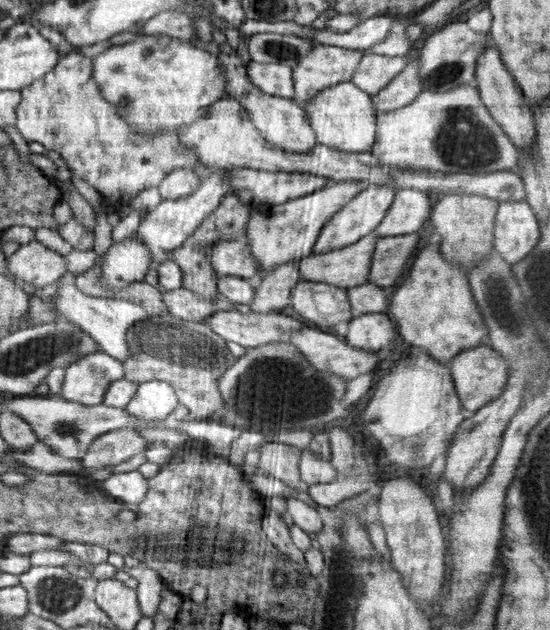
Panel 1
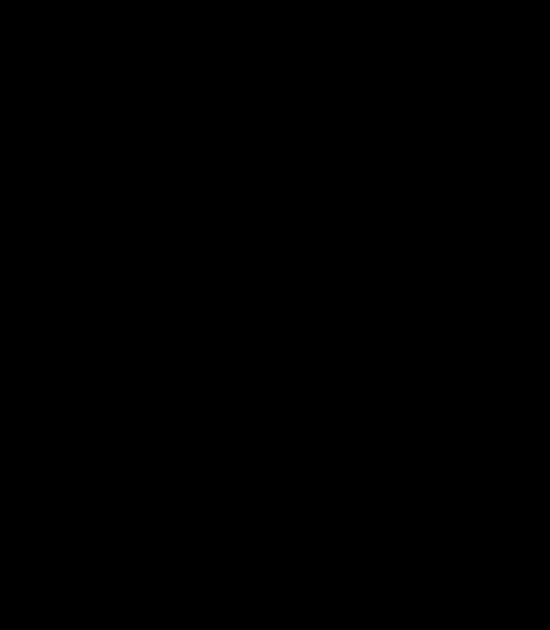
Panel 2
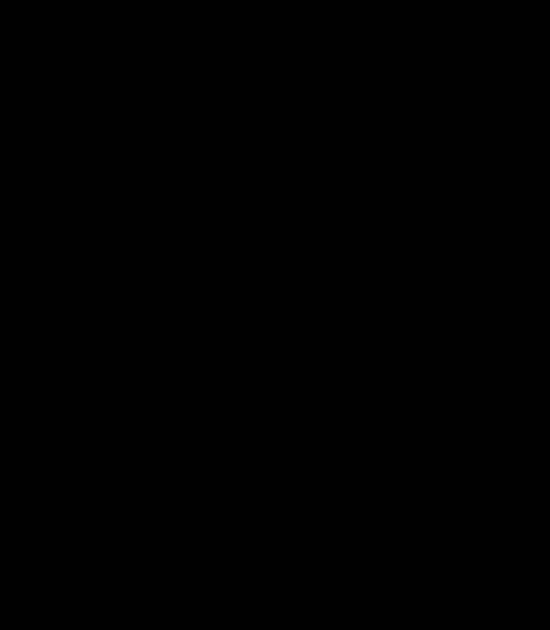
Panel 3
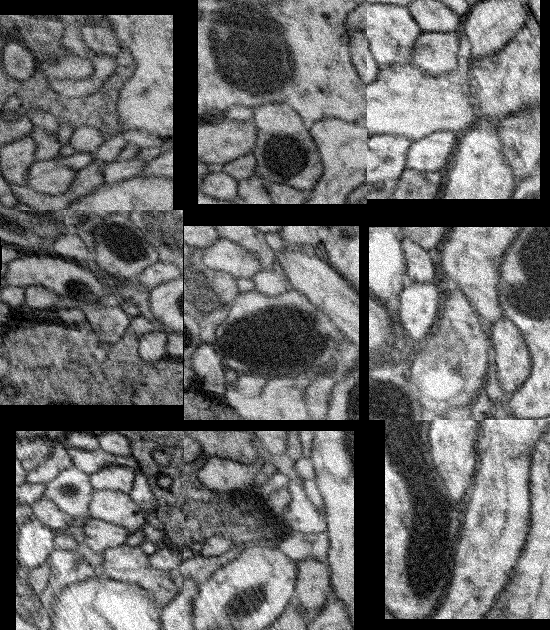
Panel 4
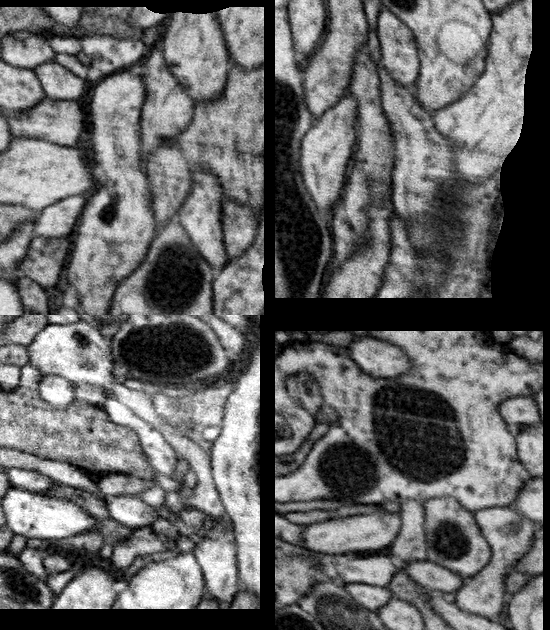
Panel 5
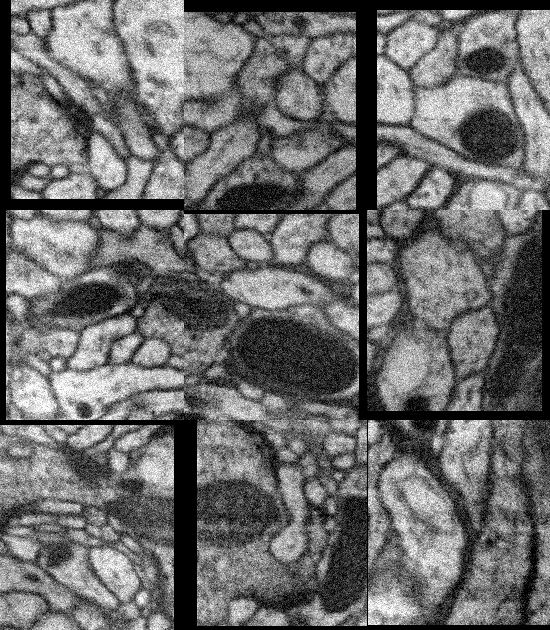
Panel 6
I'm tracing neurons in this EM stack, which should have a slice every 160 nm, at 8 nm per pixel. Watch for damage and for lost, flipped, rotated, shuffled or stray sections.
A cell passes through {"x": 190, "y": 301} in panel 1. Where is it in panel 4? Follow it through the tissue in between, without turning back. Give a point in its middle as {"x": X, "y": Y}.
{"x": 201, "y": 235}

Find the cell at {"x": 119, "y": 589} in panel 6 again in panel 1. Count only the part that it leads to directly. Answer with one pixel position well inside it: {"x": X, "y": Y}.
{"x": 119, "y": 601}

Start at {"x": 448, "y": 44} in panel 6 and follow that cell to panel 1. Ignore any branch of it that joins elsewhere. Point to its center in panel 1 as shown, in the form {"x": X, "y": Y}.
{"x": 404, "y": 89}

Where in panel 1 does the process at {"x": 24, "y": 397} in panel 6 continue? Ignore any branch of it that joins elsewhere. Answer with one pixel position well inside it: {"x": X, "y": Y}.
{"x": 18, "y": 433}

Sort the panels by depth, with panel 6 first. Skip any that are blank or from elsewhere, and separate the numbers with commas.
6, 1, 4, 5

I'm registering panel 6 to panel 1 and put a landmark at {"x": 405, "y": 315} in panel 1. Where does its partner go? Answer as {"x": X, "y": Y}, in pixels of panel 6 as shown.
{"x": 411, "y": 269}

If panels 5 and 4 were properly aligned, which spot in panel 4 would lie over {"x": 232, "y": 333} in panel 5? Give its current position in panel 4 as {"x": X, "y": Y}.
{"x": 331, "y": 321}

